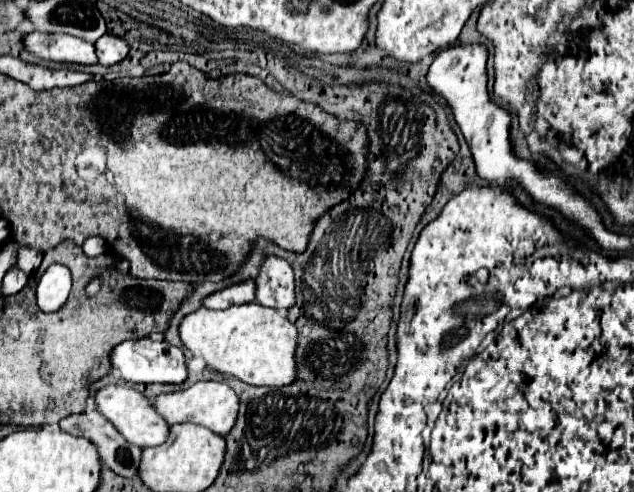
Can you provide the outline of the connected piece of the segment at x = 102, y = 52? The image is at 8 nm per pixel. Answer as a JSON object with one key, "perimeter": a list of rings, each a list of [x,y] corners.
{"perimeter":[[[104,35],[94,45],[96,45],[98,63],[104,65],[104,67],[110,67],[110,65],[122,61],[130,51],[128,43],[120,37],[116,37],[116,35]]]}

